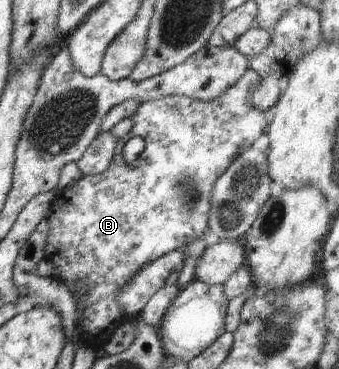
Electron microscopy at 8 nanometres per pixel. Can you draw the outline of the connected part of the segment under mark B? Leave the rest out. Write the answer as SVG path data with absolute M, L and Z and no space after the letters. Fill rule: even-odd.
M249 69L233 87L230 87L225 93L222 93L210 102L197 101L187 96L167 96L158 100L139 103L137 111L131 117L134 121L133 127L125 137L117 140L115 148L116 154L113 155L109 167L104 172L98 174L81 176L79 181L76 181L70 186L60 186L55 193L53 211L49 211L46 215L49 231L46 235L46 244L44 247L45 258L53 264L53 277L65 284L72 294L75 294L80 288L83 288L82 293L85 297L84 304L80 309L80 322L78 325L84 330L84 333L89 333L93 337L99 337L105 331L106 335L109 336L115 327L126 320L124 309L118 302L118 294L133 279L133 276L140 269L153 263L156 259L167 255L169 252L181 249L183 245L187 245L187 243L191 243L191 241L195 241L199 237L204 237L205 233L209 232L208 213L212 204L213 184L217 181L218 177L221 177L222 173L225 173L225 170L233 163L233 160L239 157L246 149L253 146L253 143L262 134L261 129L265 125L265 116L252 102L252 95L259 87L261 80L260 75L256 71ZM132 137L141 137L141 139L144 139L145 147L144 152L140 154L139 158L131 166L128 166L123 159L122 153L123 147L125 147L127 141Z

